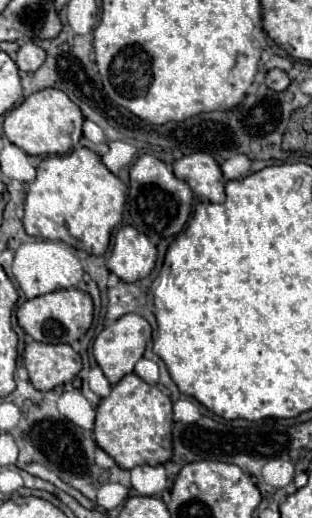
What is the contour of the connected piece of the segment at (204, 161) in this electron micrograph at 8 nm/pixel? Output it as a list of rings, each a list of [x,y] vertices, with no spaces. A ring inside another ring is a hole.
[[[205,152],[183,156],[173,164],[173,174],[179,180],[187,182],[199,198],[207,198],[211,202],[225,202],[225,180],[213,156]]]

